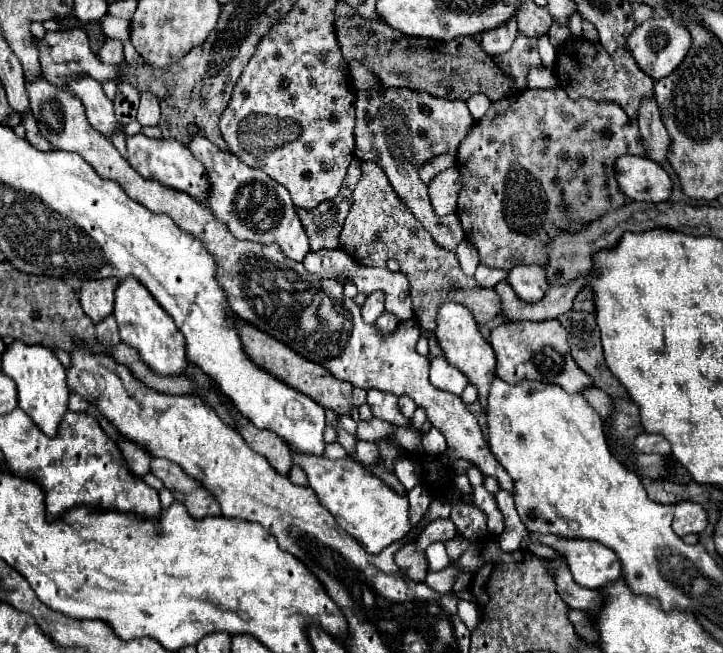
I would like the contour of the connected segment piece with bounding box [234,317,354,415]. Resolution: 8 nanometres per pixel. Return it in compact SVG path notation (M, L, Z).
M240 317L234 319L234 325L240 333L240 341L244 347L244 353L250 357L250 361L254 361L258 367L262 367L264 371L268 371L270 375L274 375L276 379L280 379L282 383L290 385L292 389L298 389L300 393L306 393L308 397L312 397L316 403L320 403L326 409L332 409L340 415L348 415L352 405L352 385L348 381L340 381L336 379L330 371L326 371L322 365L312 363L308 359L304 359L302 355L298 355L296 351L292 351L288 345L280 343L278 339L266 335L264 331L260 331L258 327L244 323Z

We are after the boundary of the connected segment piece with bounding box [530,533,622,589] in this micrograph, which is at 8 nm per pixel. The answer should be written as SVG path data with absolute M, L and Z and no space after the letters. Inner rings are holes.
M530 534L539 541L562 553L568 561L574 581L586 589L602 589L606 583L620 579L620 561L616 553L598 541L588 539L558 539L553 534Z

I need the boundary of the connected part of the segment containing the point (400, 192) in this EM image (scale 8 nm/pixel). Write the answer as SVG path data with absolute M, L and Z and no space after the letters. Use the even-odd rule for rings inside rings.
M382 87L356 93L356 151L360 161L374 161L390 179L396 195L412 211L412 215L426 227L438 247L456 251L466 237L456 213L438 217L428 199L428 187L418 177L418 167L436 155L456 155L460 139L470 131L474 119L464 101L448 101L434 95L410 91L406 87Z

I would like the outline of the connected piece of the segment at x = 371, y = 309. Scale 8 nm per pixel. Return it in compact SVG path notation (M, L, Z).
M374 291L362 305L364 323L376 323L376 319L384 313L384 291Z

